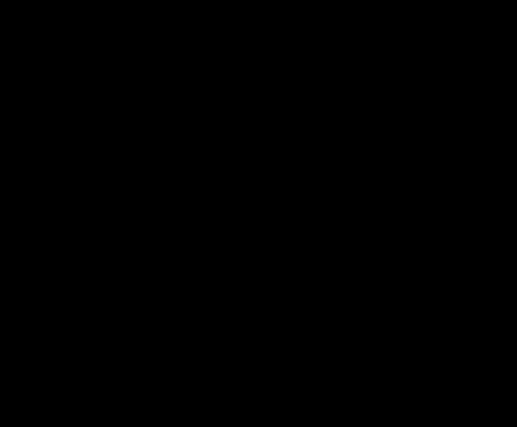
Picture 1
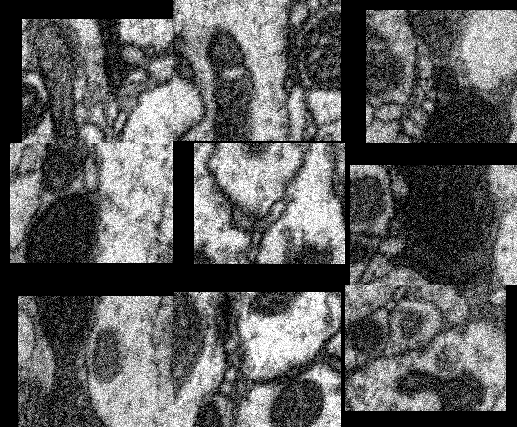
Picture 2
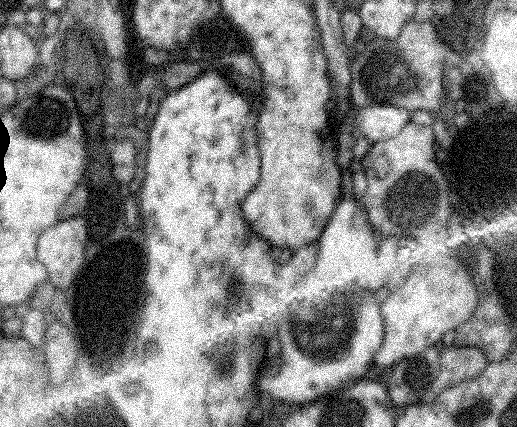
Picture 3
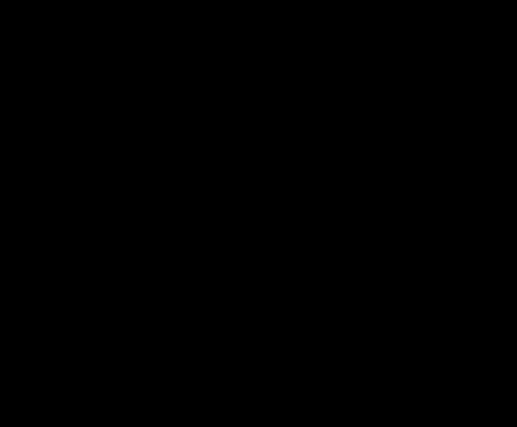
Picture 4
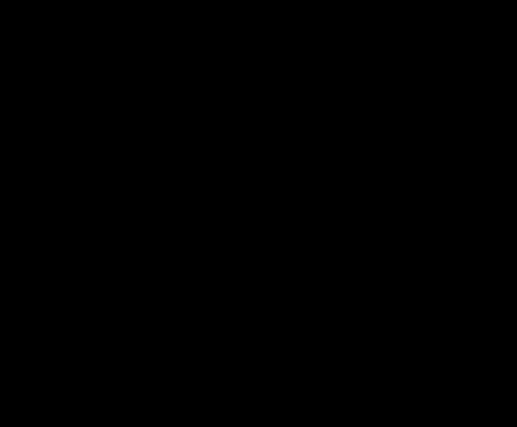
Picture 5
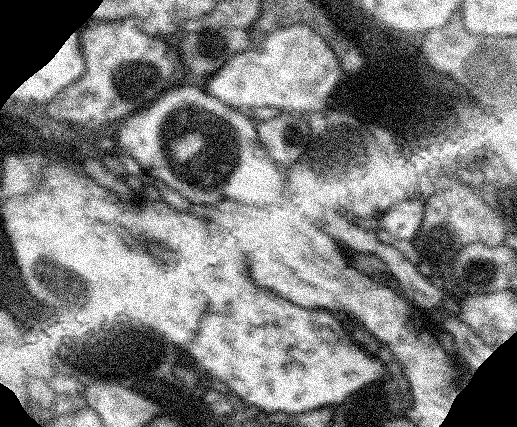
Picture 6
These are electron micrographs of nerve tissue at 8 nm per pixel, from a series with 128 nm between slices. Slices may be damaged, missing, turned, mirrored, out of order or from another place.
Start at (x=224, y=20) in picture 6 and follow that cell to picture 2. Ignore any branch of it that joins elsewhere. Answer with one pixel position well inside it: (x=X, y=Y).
(x=412, y=324)

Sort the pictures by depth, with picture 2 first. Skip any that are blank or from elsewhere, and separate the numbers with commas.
2, 3, 6

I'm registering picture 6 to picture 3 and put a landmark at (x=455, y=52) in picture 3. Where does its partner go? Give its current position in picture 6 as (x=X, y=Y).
(x=496, y=197)

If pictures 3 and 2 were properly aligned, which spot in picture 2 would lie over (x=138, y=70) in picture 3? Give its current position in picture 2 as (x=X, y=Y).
(x=113, y=60)

